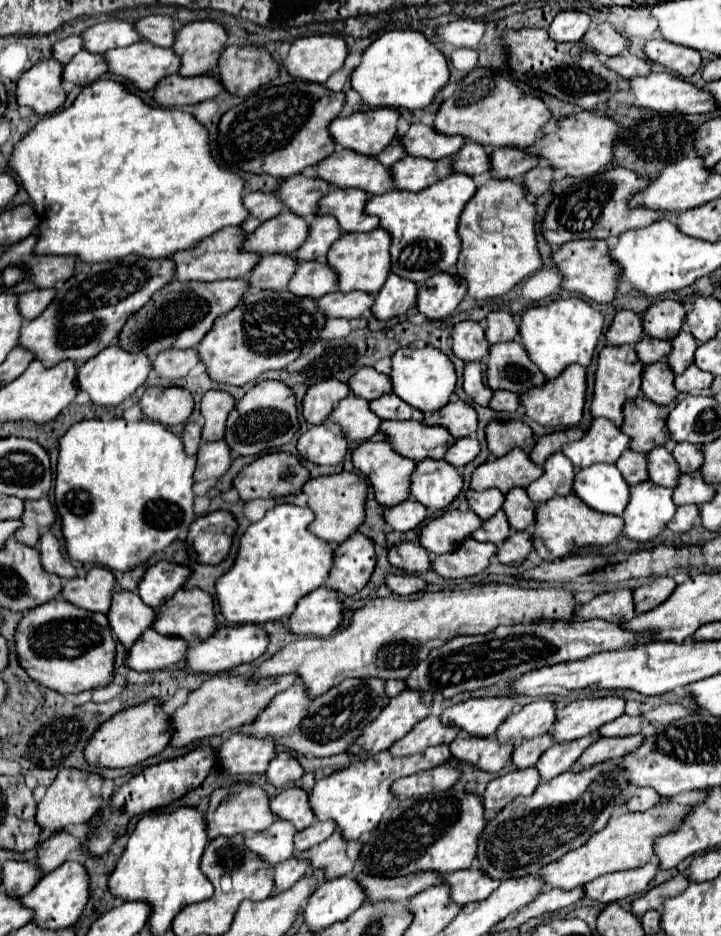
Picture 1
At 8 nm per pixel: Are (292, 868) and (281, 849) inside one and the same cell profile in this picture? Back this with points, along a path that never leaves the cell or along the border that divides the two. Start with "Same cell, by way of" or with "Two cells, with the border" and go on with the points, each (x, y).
Two cells, with the border (274, 867), (275, 865), (278, 865), (280, 862), (285, 862), (286, 860), (288, 860), (288, 858), (291, 858), (295, 853)

